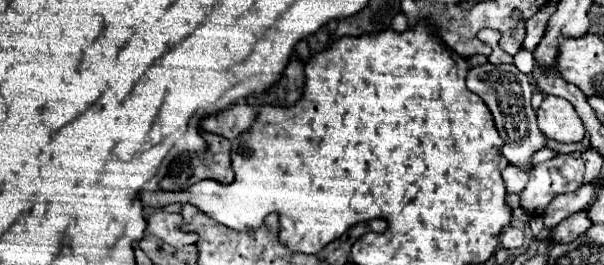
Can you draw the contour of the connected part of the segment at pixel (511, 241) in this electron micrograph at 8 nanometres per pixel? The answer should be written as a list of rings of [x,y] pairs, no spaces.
[[[509,226],[503,234],[501,234],[501,244],[505,248],[521,248],[523,246],[523,230]]]

